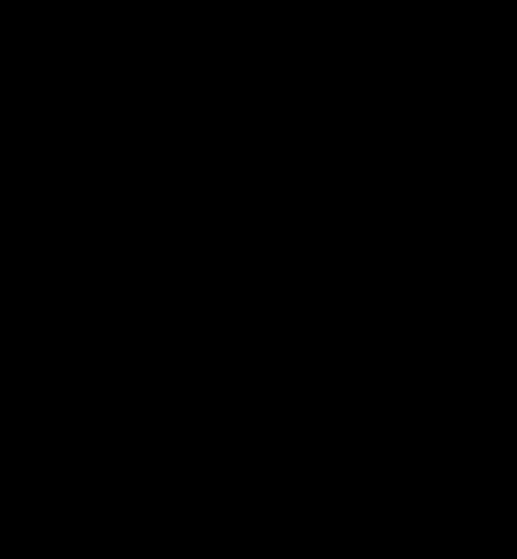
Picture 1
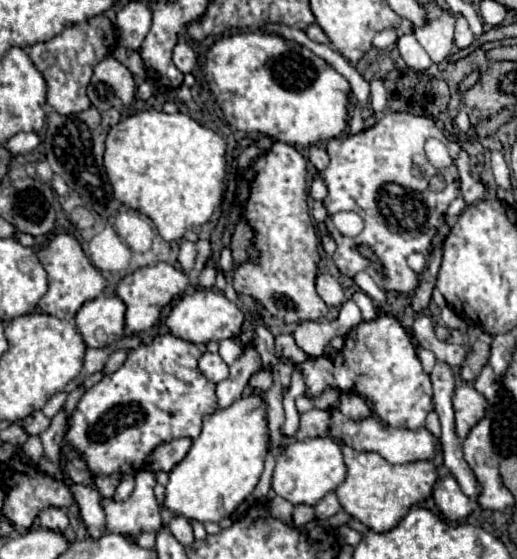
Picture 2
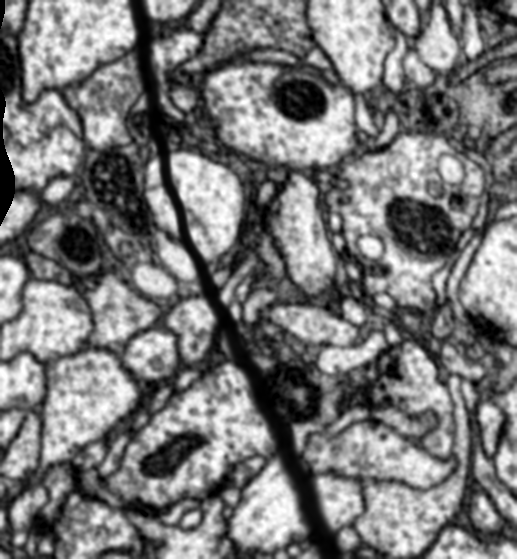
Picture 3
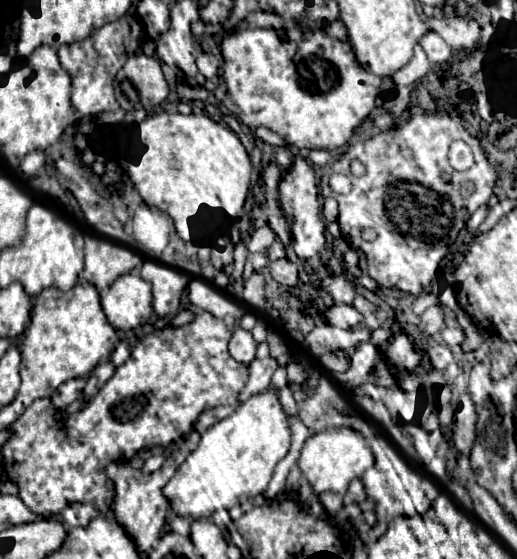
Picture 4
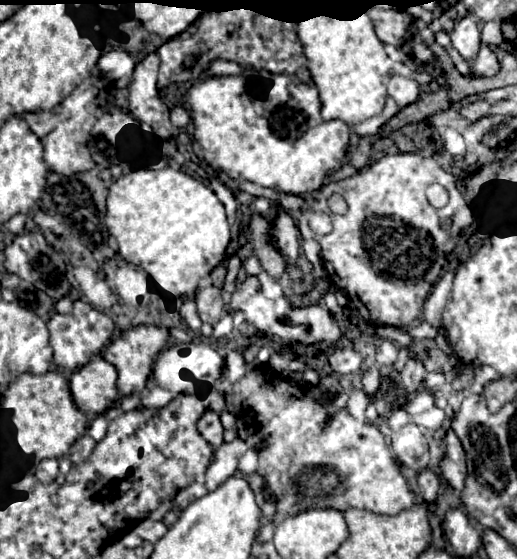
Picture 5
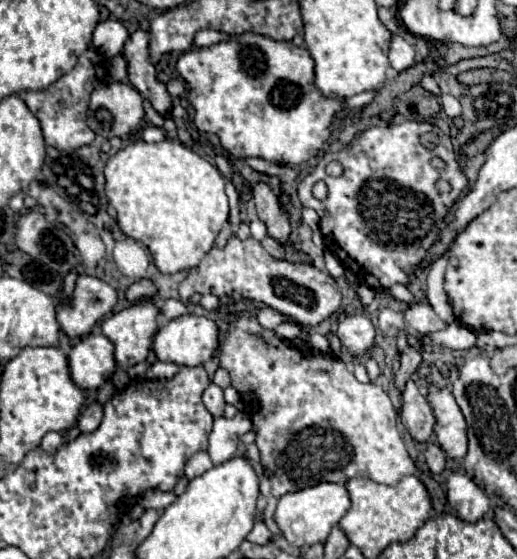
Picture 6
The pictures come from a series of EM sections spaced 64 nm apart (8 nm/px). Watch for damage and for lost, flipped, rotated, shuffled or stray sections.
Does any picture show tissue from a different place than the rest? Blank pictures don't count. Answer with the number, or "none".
none

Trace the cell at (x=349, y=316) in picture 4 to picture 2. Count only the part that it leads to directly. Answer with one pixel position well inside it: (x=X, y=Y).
(x=274, y=192)

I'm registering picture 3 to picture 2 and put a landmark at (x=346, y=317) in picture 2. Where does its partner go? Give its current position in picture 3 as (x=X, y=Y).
(x=372, y=341)

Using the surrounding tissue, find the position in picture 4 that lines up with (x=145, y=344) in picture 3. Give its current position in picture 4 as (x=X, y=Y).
(x=128, y=286)

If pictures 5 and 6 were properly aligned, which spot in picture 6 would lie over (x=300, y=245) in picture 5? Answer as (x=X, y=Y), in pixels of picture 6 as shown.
(x=301, y=214)

